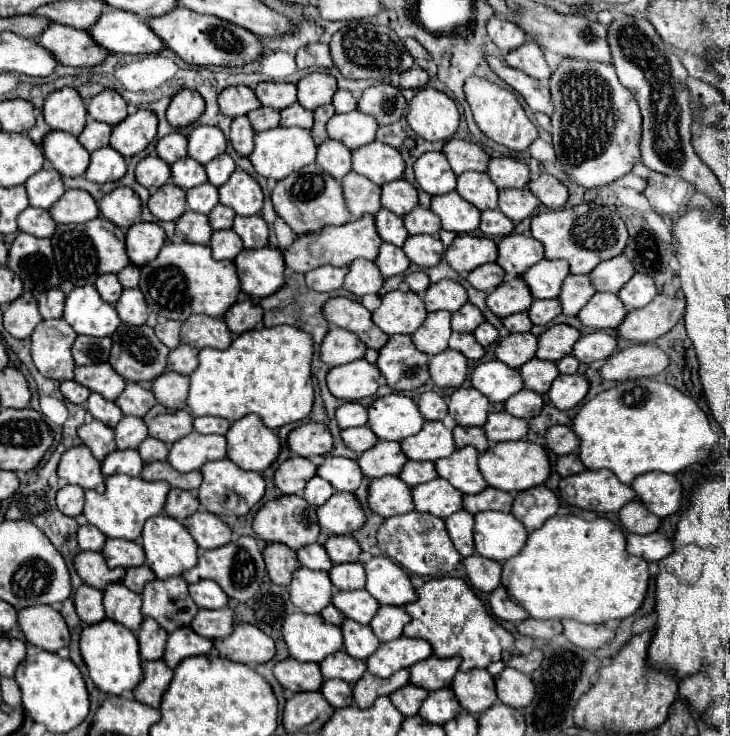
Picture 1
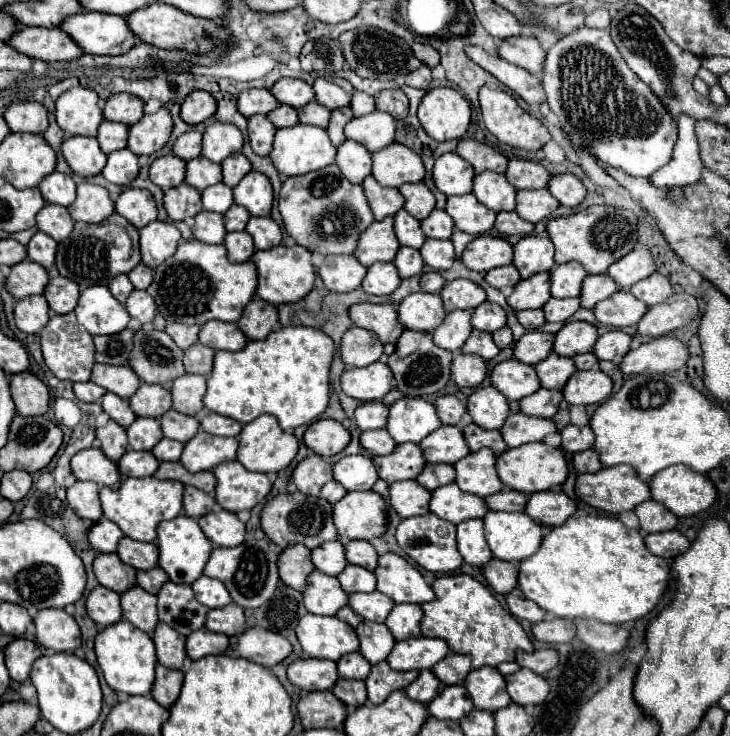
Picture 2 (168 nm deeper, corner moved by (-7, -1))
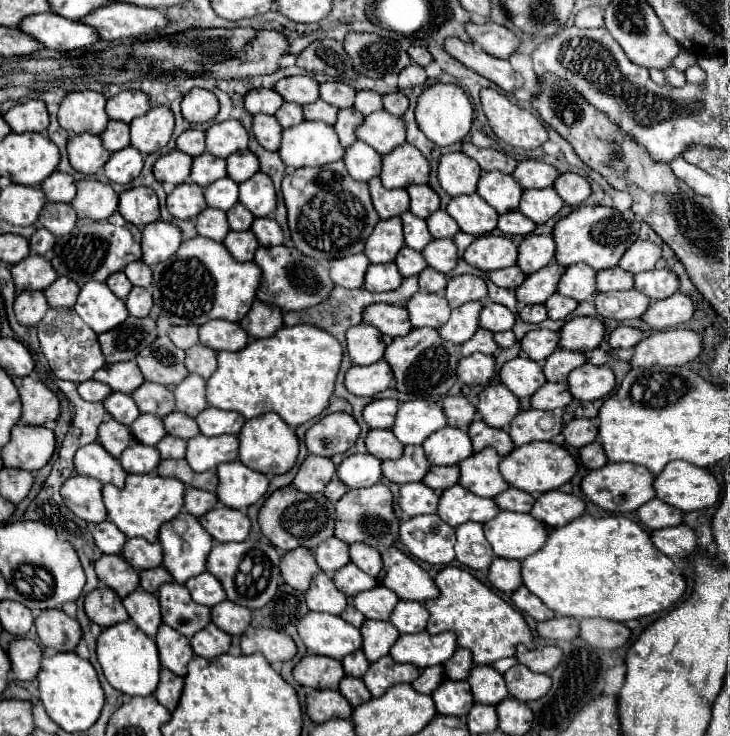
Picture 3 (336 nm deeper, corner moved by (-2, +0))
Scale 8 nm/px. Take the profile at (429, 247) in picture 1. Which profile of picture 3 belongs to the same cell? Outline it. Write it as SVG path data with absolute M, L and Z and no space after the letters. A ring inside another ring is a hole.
M432 240L422 250L422 256L426 258L430 268L434 268L442 274L448 274L450 270L454 270L454 266L458 262L458 250L456 250L454 240Z

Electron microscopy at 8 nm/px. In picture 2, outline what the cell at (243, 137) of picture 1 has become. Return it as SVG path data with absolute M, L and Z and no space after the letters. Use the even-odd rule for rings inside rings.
M253 115L249 117L249 143L251 149L261 155L267 157L271 147L273 147L273 135L275 135L275 125L271 125L271 121L265 115Z

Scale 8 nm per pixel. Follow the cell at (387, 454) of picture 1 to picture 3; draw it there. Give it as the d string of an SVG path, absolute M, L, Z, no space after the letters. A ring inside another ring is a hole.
M406 446L402 458L382 462L384 476L396 484L422 482L428 470L430 470L430 462L426 460L422 446Z

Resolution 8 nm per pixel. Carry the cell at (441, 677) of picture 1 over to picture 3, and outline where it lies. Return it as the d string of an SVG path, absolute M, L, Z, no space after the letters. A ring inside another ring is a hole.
M458 648L458 650L454 652L454 656L444 664L444 668L446 668L446 676L448 676L450 680L466 680L468 674L470 674L470 670L474 668L470 650Z

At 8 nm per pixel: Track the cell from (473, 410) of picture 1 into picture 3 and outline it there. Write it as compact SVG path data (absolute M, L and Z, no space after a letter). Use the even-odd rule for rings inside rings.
M492 384L480 392L476 408L488 426L508 428L520 412L520 400L506 386Z

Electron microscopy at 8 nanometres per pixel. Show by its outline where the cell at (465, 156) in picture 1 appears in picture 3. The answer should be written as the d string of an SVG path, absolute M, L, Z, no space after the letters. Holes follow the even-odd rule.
M462 142L462 152L466 152L470 158L474 158L484 172L500 170L500 172L512 174L516 168L516 160L512 156L492 150L492 148L478 148L472 142Z

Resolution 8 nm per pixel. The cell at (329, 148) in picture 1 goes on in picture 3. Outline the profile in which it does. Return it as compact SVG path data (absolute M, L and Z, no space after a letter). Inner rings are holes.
M354 142L344 154L346 168L354 180L370 180L382 170L382 156L366 142Z

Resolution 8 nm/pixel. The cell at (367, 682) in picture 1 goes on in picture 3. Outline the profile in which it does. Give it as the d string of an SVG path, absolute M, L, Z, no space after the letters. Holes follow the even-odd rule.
M390 656L370 664L370 670L362 678L372 696L382 696L390 686L400 682L414 682L420 676L420 668L414 664L398 664Z

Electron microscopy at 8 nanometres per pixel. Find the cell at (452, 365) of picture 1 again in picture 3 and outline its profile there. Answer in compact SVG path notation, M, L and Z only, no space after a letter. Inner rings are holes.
M474 354L458 362L458 380L462 380L464 384L470 384L470 386L488 384L494 374L496 374L494 356Z

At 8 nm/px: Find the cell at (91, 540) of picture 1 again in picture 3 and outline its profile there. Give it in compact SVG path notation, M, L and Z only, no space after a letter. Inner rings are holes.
M104 520L94 528L94 540L104 554L120 554L128 538L110 520Z

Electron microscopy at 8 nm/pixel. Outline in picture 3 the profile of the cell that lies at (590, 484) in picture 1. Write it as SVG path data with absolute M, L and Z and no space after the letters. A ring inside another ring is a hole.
M608 462L606 466L592 470L586 474L582 480L582 492L600 508L614 512L614 514L628 514L638 510L642 504L652 500L656 496L654 492L654 474L646 466L638 464L618 464L618 462Z

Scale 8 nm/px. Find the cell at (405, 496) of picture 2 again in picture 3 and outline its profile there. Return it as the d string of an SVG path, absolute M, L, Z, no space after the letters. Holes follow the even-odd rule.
M412 482L412 484L400 486L400 508L408 516L436 514L438 498L440 496L422 482Z

